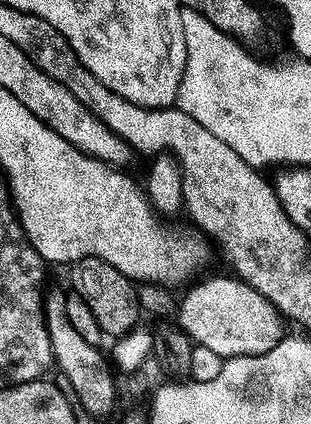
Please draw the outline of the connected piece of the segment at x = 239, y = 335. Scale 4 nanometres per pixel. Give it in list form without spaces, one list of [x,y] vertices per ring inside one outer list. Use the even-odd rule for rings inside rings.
[[[214,276],[198,283],[194,288],[189,287],[187,294],[179,301],[176,313],[177,325],[193,340],[193,343],[209,347],[214,354],[224,359],[234,357],[252,357],[272,350],[286,334],[283,316],[270,301],[258,294],[248,283],[235,276]]]

